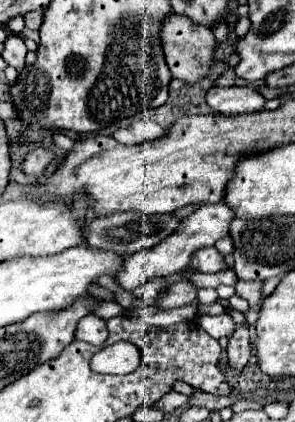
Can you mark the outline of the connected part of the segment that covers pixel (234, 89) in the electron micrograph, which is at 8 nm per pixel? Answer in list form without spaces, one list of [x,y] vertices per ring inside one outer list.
[[[255,85],[211,87],[205,95],[205,101],[213,109],[213,113],[221,115],[241,115],[261,111],[267,103],[267,99],[259,93]]]

